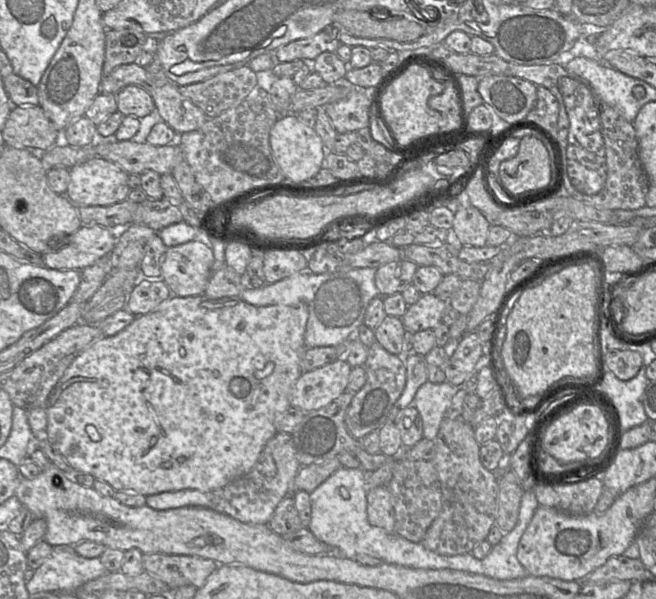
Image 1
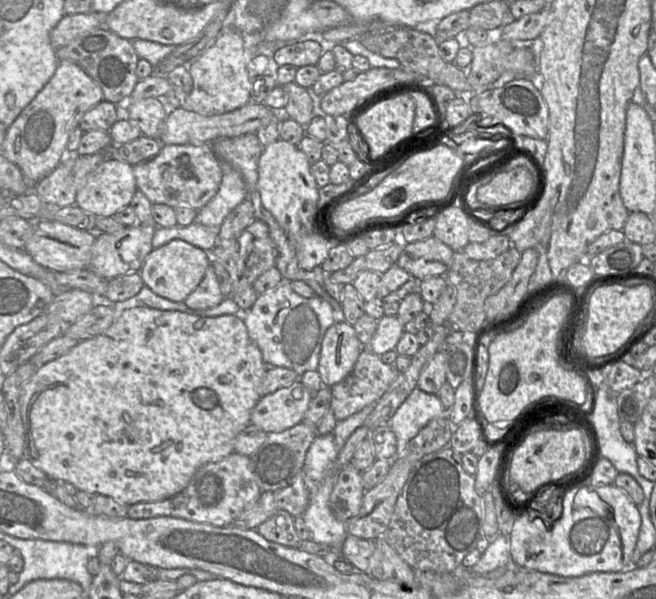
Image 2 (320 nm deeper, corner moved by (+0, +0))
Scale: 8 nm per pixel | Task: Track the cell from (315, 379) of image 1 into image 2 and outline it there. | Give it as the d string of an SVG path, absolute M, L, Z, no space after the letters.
M297 380L263 396L251 412L251 424L266 433L281 432L302 422L314 393Z

